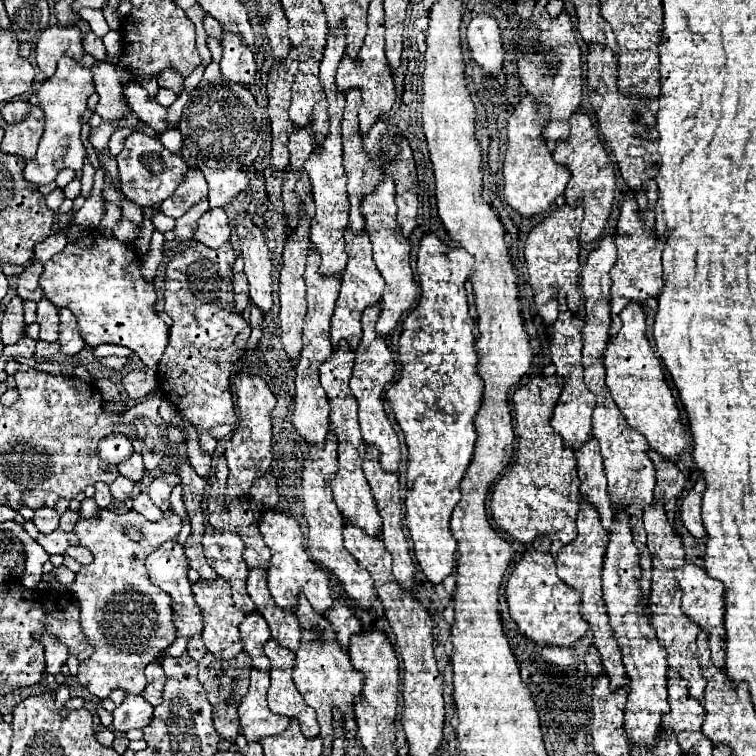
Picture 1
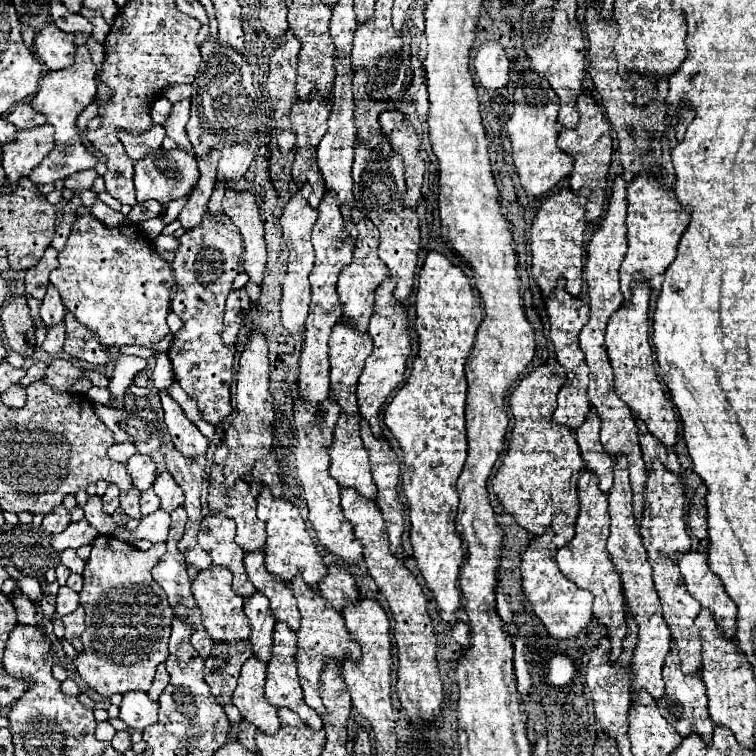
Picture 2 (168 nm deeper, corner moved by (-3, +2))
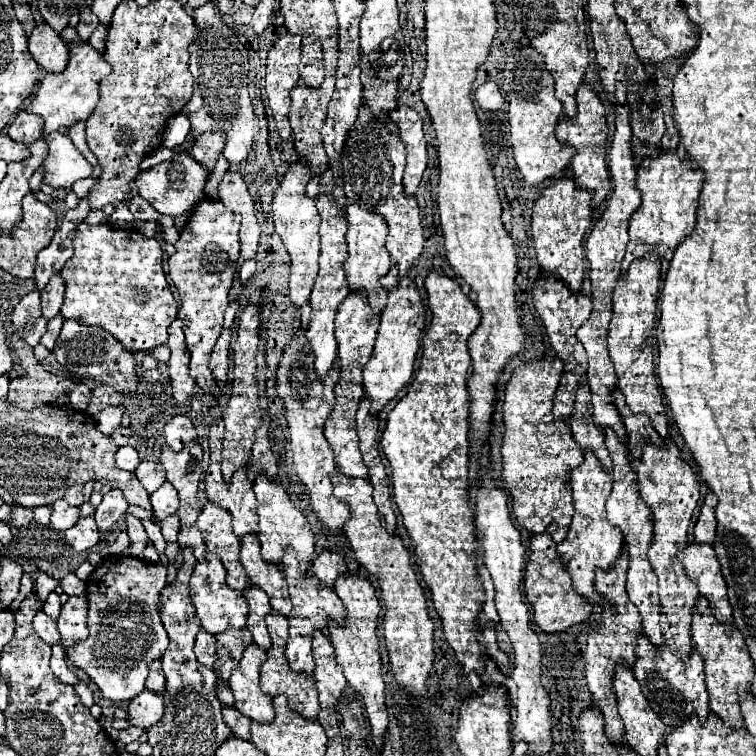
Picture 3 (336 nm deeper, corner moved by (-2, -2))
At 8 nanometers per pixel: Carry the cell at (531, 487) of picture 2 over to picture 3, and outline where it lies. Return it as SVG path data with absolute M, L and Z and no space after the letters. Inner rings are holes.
M539 359L519 365L507 387L503 403L503 481L511 493L513 513L521 527L531 533L545 533L553 523L557 525L553 539L561 543L567 535L573 517L573 497L569 487L569 473L583 461L583 451L575 443L567 423L559 423L553 413L553 395L563 373L563 363L555 359Z

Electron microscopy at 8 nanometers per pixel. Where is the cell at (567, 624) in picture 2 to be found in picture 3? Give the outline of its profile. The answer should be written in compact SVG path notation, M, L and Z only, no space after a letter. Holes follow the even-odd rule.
M541 533L541 535L531 537L523 587L525 587L525 597L533 607L533 621L545 633L557 633L557 631L563 631L571 625L577 625L577 623L585 621L591 613L591 603L587 603L585 597L581 597L573 589L571 575L563 567L559 553L555 549L555 541L551 539L549 533Z

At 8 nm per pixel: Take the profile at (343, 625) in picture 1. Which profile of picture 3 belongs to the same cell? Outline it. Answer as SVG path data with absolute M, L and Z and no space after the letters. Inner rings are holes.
M323 551L321 555L317 555L313 559L313 573L329 587L333 587L335 579L339 575L345 575L347 573L347 567L345 567L345 561L343 557L337 553L337 551Z

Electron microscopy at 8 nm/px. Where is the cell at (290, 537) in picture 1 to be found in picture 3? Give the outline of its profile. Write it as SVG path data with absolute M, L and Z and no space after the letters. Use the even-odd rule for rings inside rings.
M263 471L257 475L255 483L253 483L255 495L257 495L257 515L259 515L259 525L257 525L257 539L261 543L261 555L263 559L271 561L271 563L279 563L283 553L287 551L287 547L293 547L299 559L301 569L309 567L309 561L313 561L315 557L315 539L313 539L313 531L309 521L305 519L305 515L291 503L289 493L285 491L283 485L279 485L277 481L269 479Z

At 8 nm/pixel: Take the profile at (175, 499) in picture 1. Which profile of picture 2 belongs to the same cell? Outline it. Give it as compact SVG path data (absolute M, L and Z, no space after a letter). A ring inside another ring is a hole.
M178 507L172 513L172 523L170 523L170 535L168 535L168 549L160 557L160 561L152 567L152 577L154 581L166 591L170 607L176 613L176 619L192 625L192 629L198 629L202 623L200 609L192 597L192 581L186 573L186 561L184 555L178 551L178 541L182 537L182 527L186 525L186 509Z

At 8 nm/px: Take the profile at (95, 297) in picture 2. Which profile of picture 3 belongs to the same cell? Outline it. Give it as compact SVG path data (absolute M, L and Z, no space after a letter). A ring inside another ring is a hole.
M81 223L73 247L75 255L61 271L67 285L61 315L83 325L103 325L129 351L151 351L167 343L167 329L177 317L177 301L163 273L161 243L139 231Z

